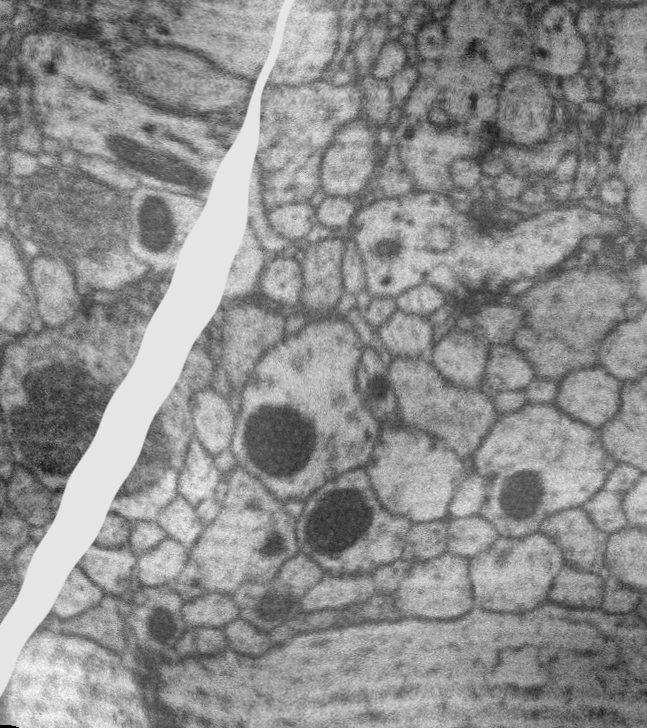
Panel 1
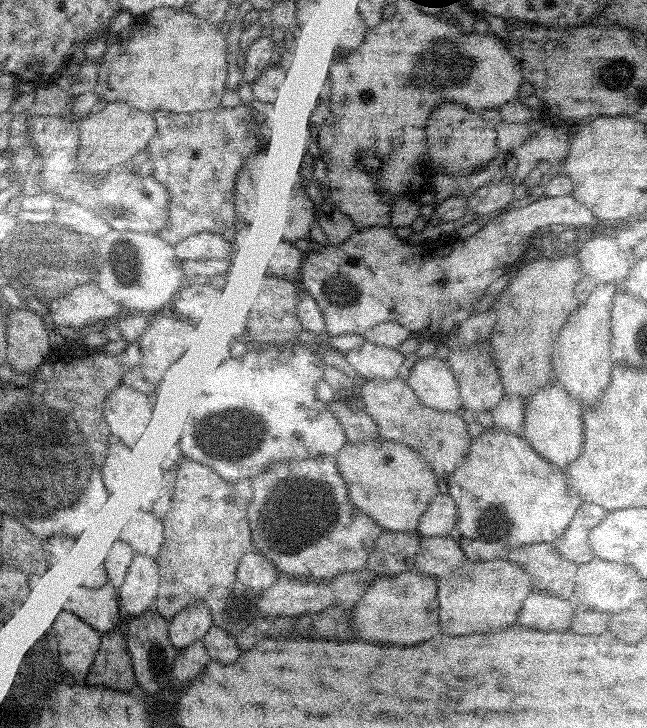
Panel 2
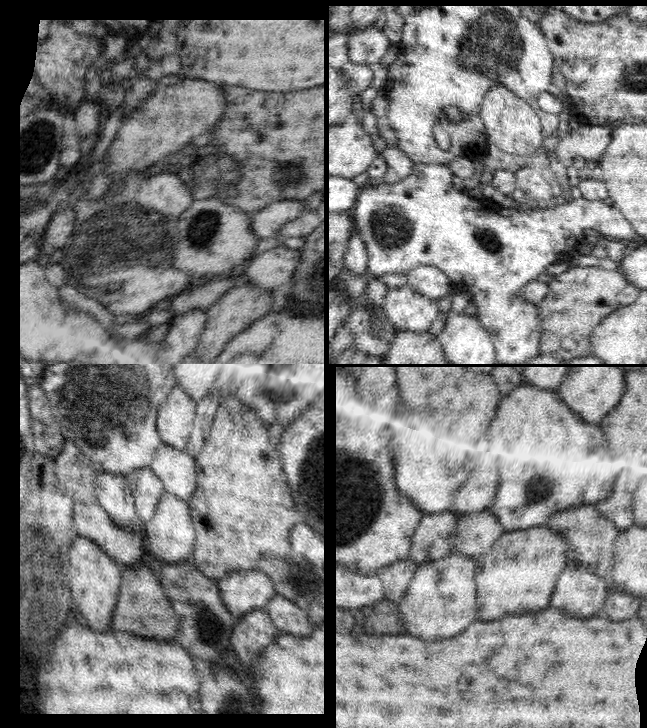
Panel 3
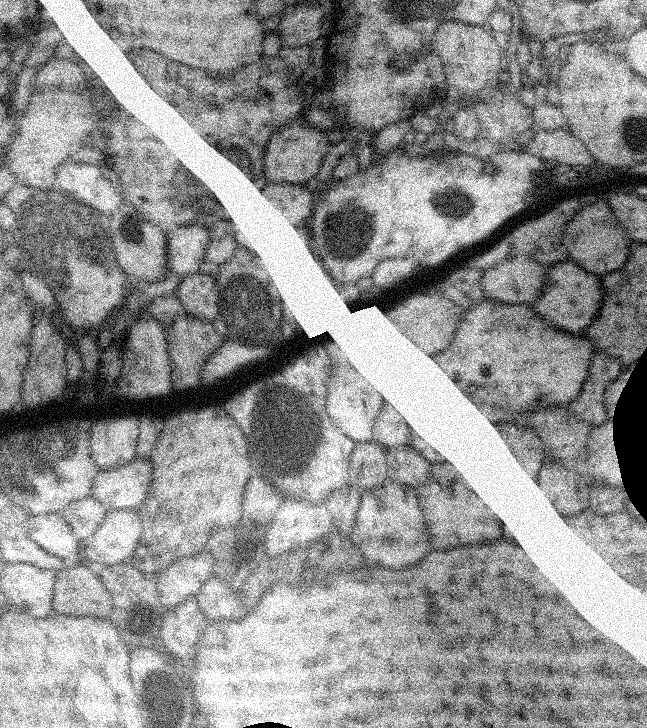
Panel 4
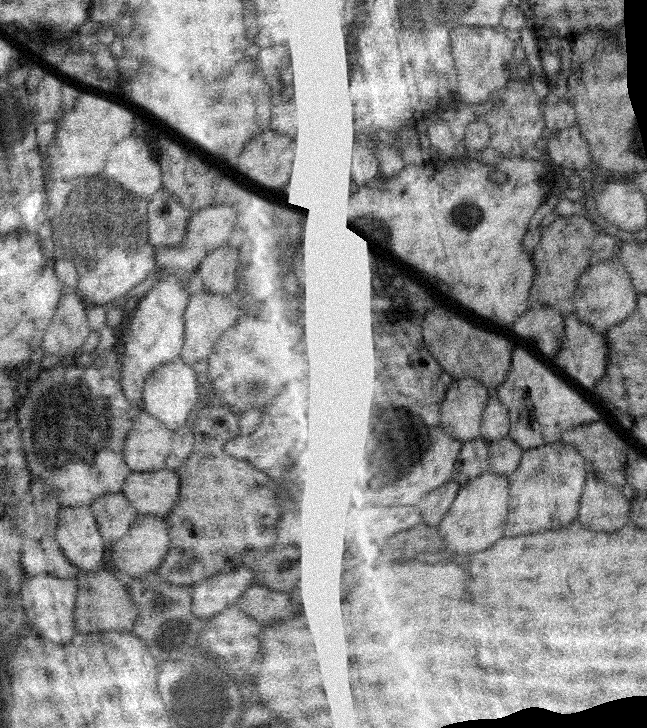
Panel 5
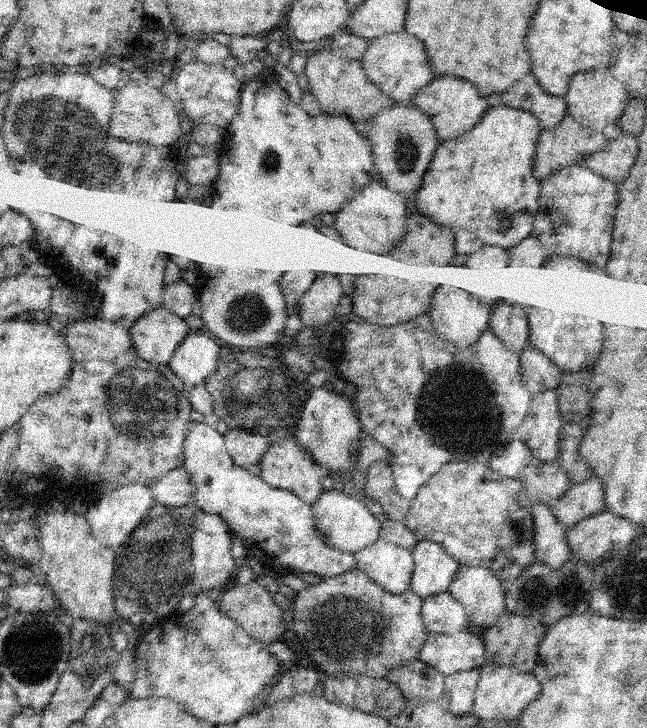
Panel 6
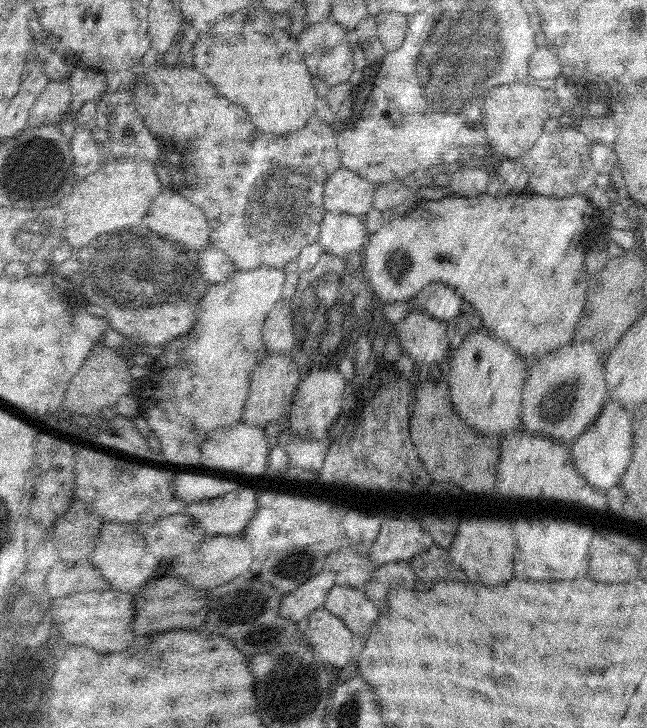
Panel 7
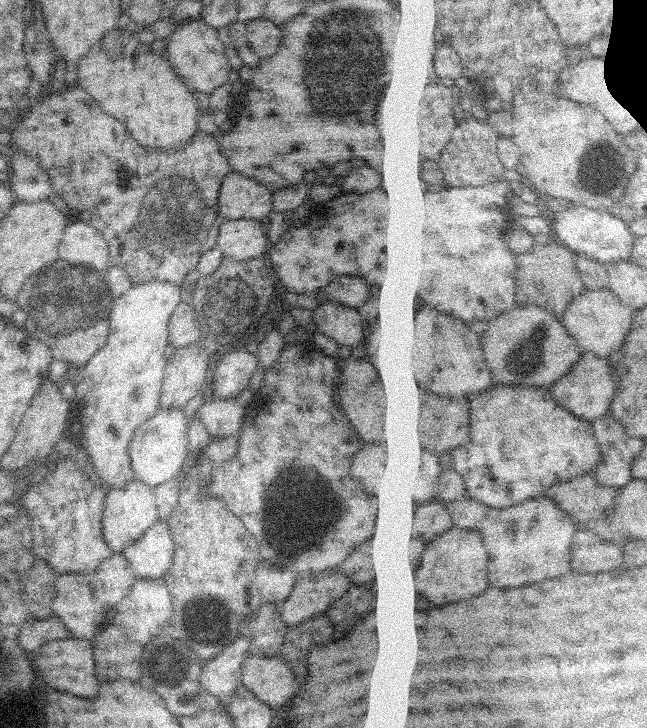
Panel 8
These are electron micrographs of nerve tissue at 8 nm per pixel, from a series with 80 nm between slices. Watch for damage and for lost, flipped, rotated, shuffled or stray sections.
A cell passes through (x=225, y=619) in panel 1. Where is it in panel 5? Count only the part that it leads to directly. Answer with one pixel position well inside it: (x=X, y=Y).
(x=222, y=591)

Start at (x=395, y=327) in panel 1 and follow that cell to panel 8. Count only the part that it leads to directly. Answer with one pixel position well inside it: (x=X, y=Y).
(x=345, y=325)

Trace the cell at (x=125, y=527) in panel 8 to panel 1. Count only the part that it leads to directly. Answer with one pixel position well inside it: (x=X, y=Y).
(x=198, y=478)

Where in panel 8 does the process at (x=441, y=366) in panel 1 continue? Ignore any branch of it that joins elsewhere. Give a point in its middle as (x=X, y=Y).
(x=441, y=354)

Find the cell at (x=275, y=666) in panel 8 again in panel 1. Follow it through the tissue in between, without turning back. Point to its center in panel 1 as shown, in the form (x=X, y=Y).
(x=244, y=638)

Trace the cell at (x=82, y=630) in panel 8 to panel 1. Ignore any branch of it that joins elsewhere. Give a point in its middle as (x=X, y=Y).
(x=109, y=530)

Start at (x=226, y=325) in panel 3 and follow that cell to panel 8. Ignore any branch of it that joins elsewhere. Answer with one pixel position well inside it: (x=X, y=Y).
(x=186, y=370)

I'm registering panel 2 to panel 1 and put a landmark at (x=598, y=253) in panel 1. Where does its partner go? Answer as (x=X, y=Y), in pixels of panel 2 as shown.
(x=548, y=237)

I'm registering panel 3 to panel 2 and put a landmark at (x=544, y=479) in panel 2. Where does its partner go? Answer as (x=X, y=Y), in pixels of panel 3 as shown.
(x=574, y=425)

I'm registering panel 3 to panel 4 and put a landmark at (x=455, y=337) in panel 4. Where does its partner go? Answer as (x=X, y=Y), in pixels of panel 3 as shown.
(x=488, y=432)

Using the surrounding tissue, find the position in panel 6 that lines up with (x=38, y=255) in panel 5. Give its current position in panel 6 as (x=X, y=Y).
(x=164, y=631)

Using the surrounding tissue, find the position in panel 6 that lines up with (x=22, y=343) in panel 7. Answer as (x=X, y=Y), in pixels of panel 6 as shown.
(x=199, y=674)

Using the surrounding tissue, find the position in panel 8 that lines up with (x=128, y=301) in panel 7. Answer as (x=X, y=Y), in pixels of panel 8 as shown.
(x=60, y=329)

